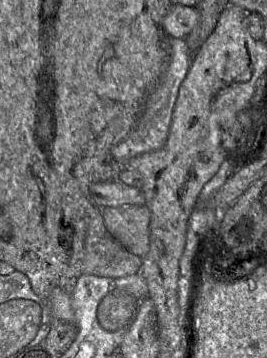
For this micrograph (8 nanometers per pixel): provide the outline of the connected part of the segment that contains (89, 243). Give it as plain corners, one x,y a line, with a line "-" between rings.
95,208
95,216
90,221
85,240
84,257
82,263
83,274
108,278
121,278
134,275
140,273
142,259
143,258
128,251
110,234
105,226
101,209

